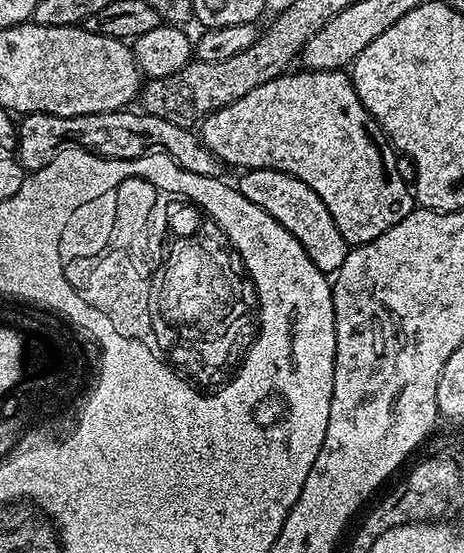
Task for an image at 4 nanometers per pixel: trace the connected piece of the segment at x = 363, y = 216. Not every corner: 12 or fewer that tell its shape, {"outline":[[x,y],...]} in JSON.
{"outline":[[343,69],[279,74],[207,114],[225,167],[326,204],[349,247],[412,213]]}

